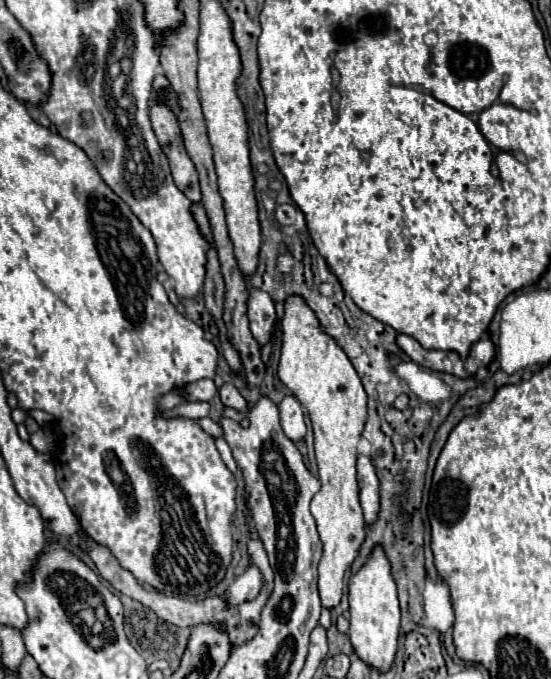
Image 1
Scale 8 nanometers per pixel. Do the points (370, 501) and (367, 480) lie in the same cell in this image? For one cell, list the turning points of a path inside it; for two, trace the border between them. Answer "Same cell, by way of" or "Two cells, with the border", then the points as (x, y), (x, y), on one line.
Same cell, by way of (369, 491)

